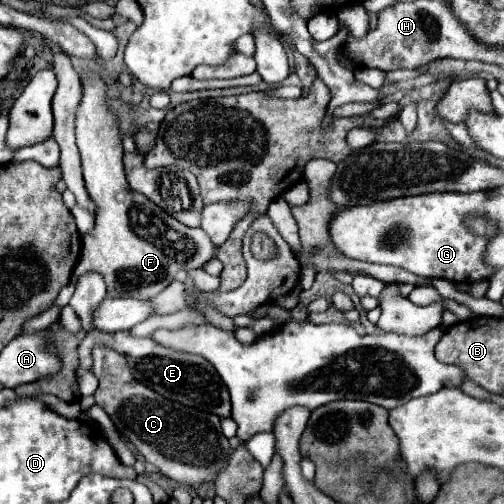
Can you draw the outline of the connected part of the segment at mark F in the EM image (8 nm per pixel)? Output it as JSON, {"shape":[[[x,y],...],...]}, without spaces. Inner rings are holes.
{"shape":[[[88,72],[82,78],[82,86],[84,94],[76,110],[76,144],[82,154],[84,182],[98,210],[94,230],[82,237],[74,278],[78,280],[82,272],[100,272],[106,280],[108,296],[150,300],[174,280],[178,270],[202,268],[214,258],[216,246],[210,244],[200,228],[184,226],[144,194],[128,188],[122,166],[122,134],[116,116],[106,106],[108,86],[96,72]]]}

